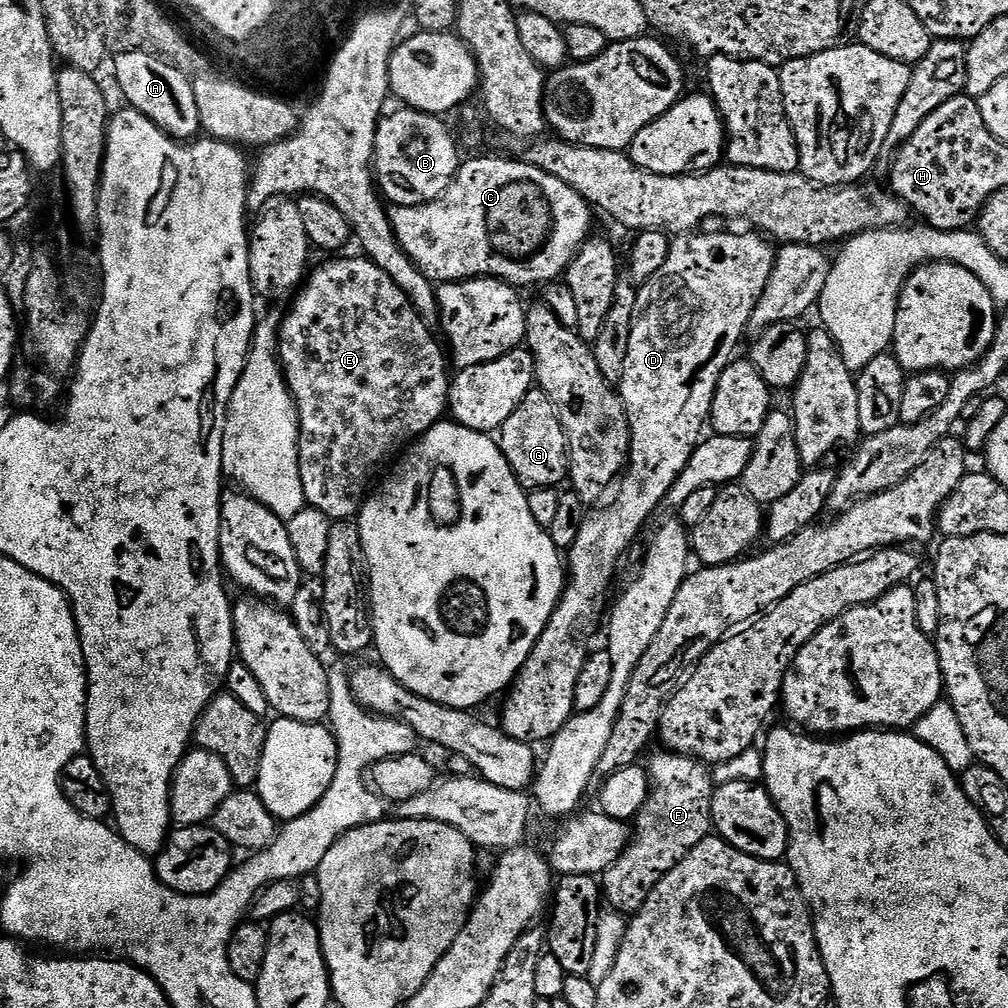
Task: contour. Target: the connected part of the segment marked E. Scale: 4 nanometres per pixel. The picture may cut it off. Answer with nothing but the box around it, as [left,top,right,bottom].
[278,254,450,522]

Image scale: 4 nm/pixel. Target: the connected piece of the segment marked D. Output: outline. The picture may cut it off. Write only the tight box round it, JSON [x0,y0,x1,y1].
[502,230,777,746]

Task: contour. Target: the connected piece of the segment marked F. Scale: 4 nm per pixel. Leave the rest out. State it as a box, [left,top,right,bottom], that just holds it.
[602,750,714,914]

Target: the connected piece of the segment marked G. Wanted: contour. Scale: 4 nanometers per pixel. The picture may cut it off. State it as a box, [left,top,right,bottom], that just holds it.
[498,390,570,490]

